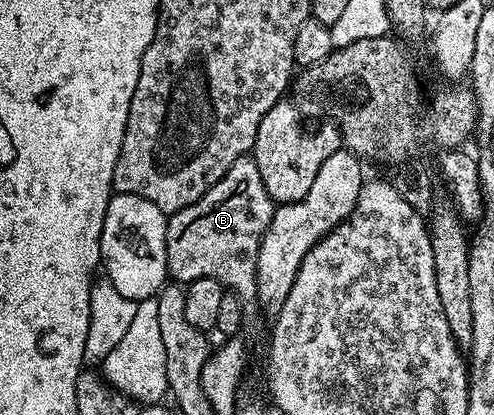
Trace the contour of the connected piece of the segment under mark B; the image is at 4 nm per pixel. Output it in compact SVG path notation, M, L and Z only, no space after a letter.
M252 157L239 158L226 172L218 184L211 186L194 204L174 212L168 218L166 228L166 264L168 278L176 280L181 274L184 280L209 278L218 280L225 291L235 292L241 302L256 302L256 277L258 276L258 248L262 248L262 236L272 219L274 203L262 184L262 175L258 173L258 164Z

